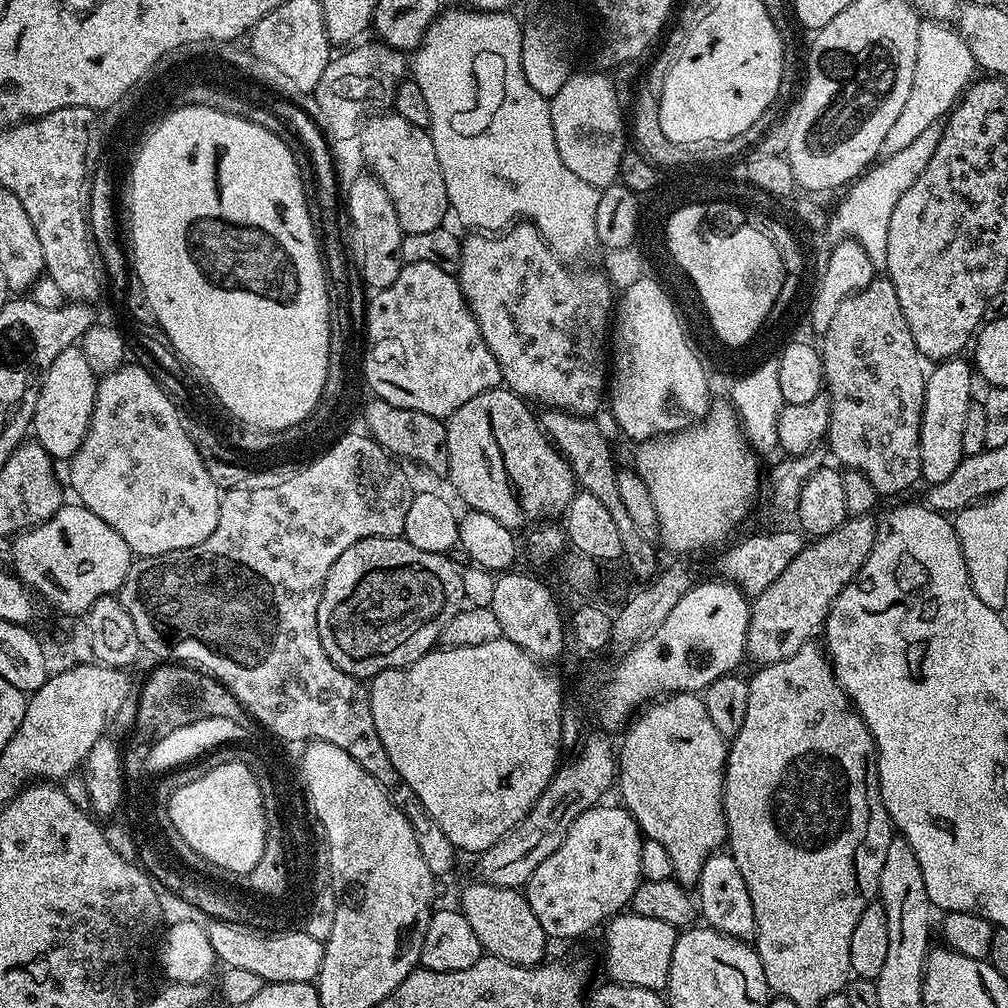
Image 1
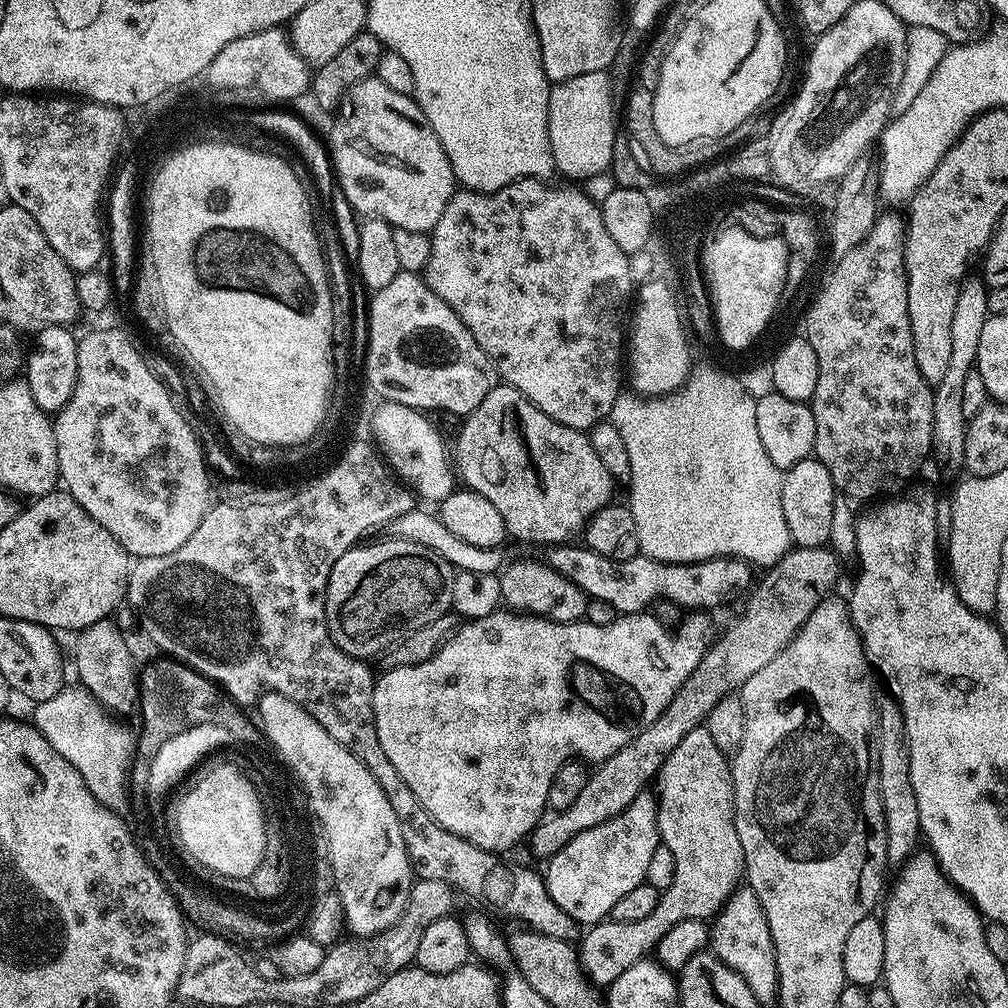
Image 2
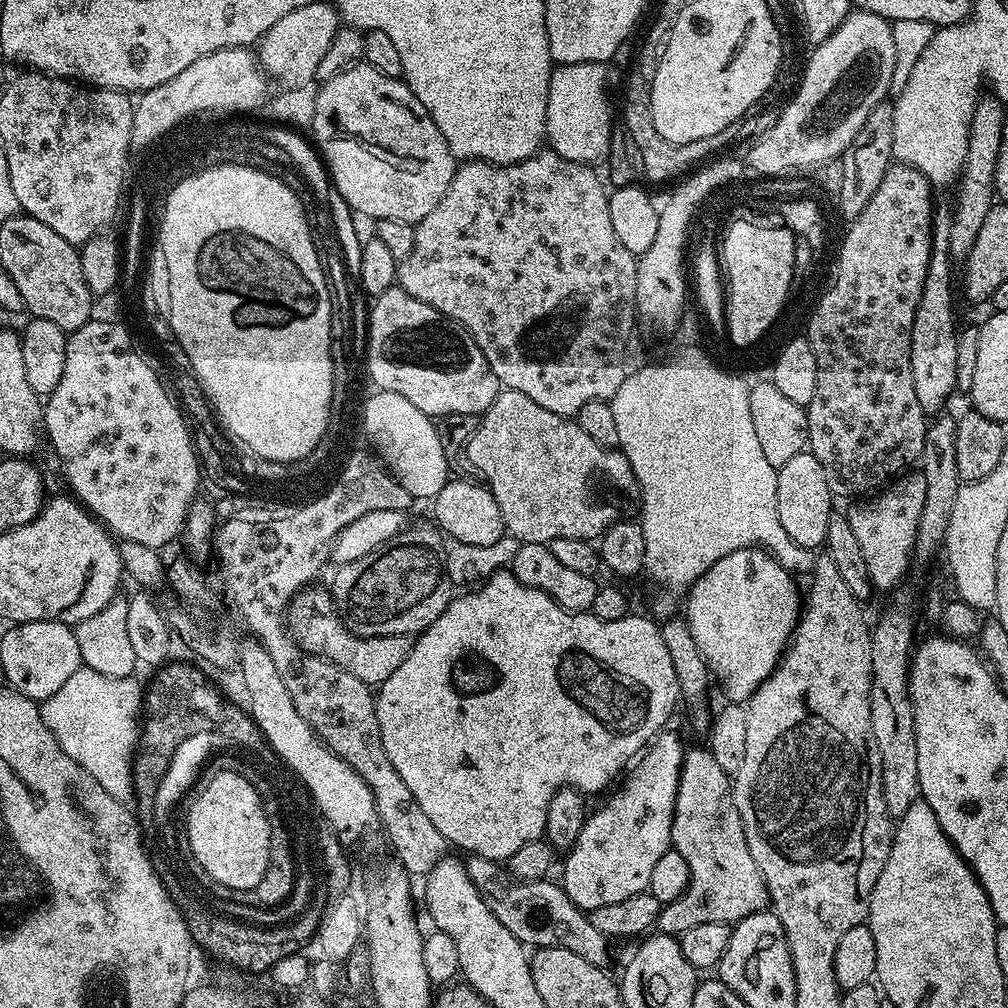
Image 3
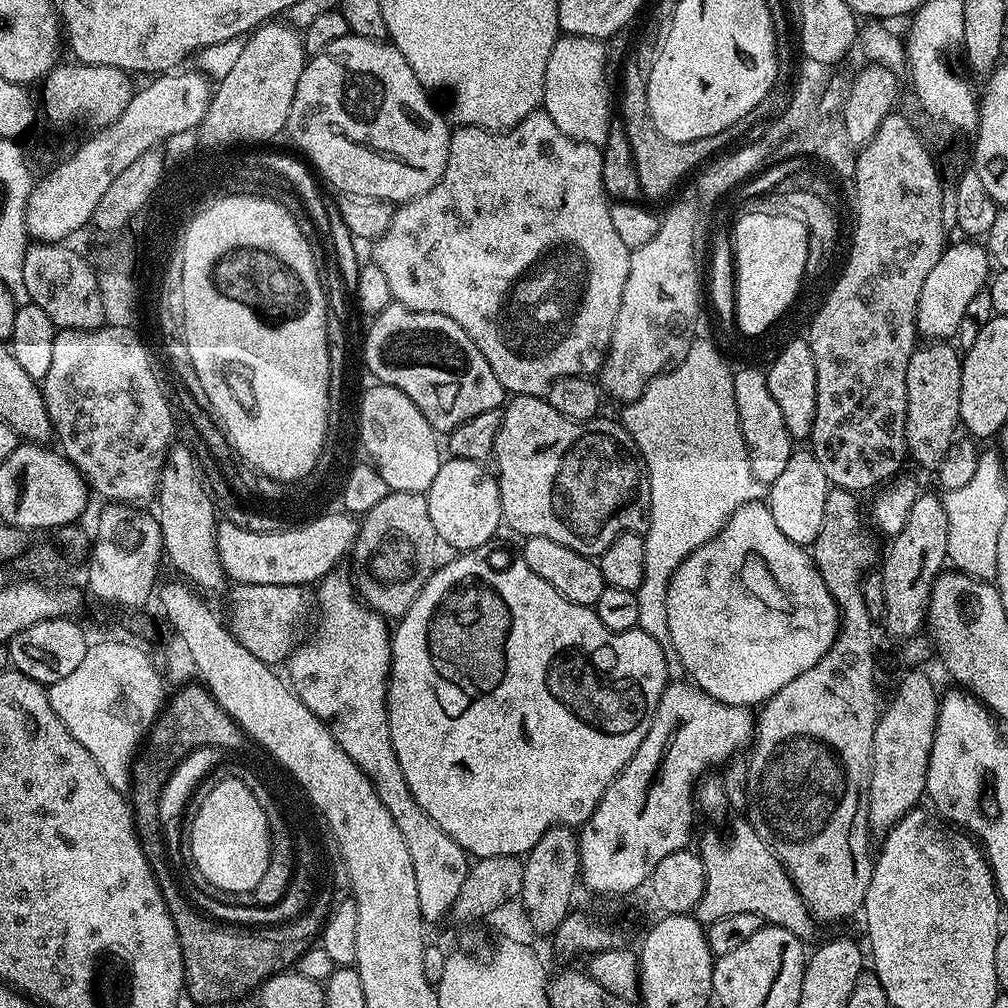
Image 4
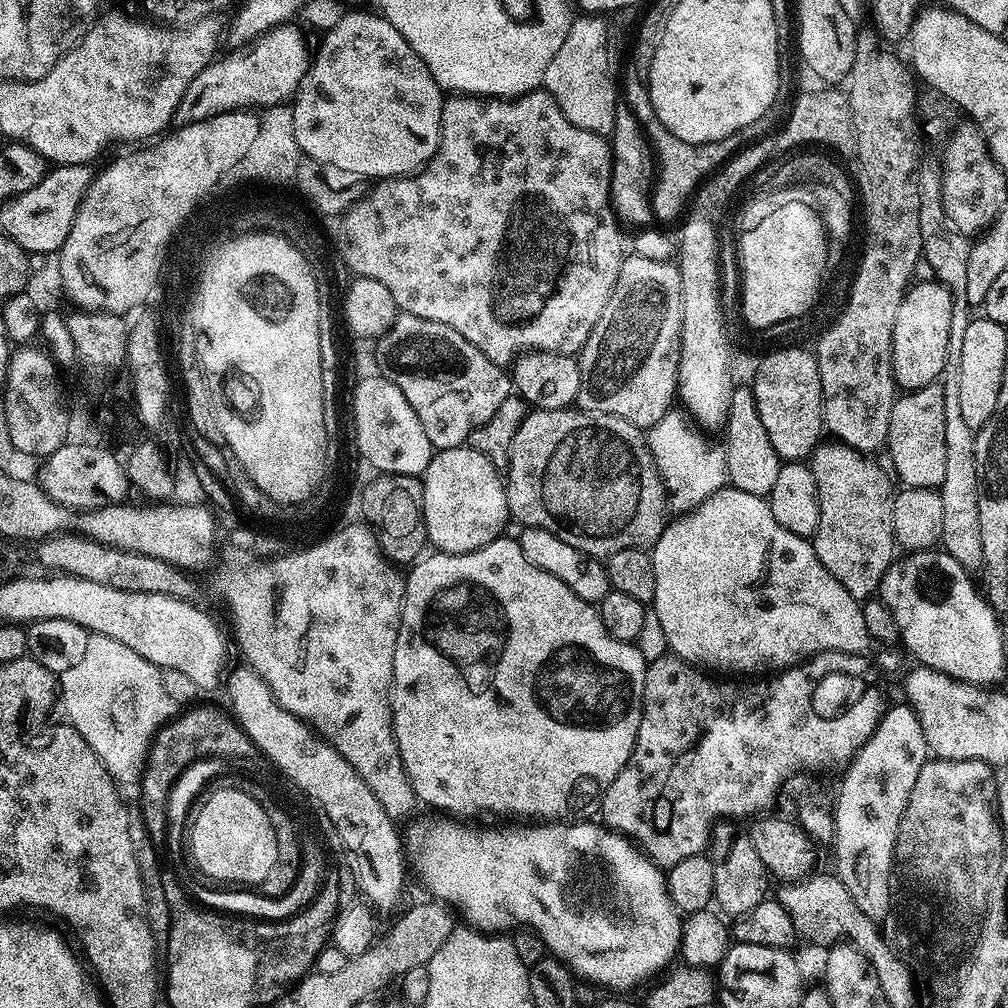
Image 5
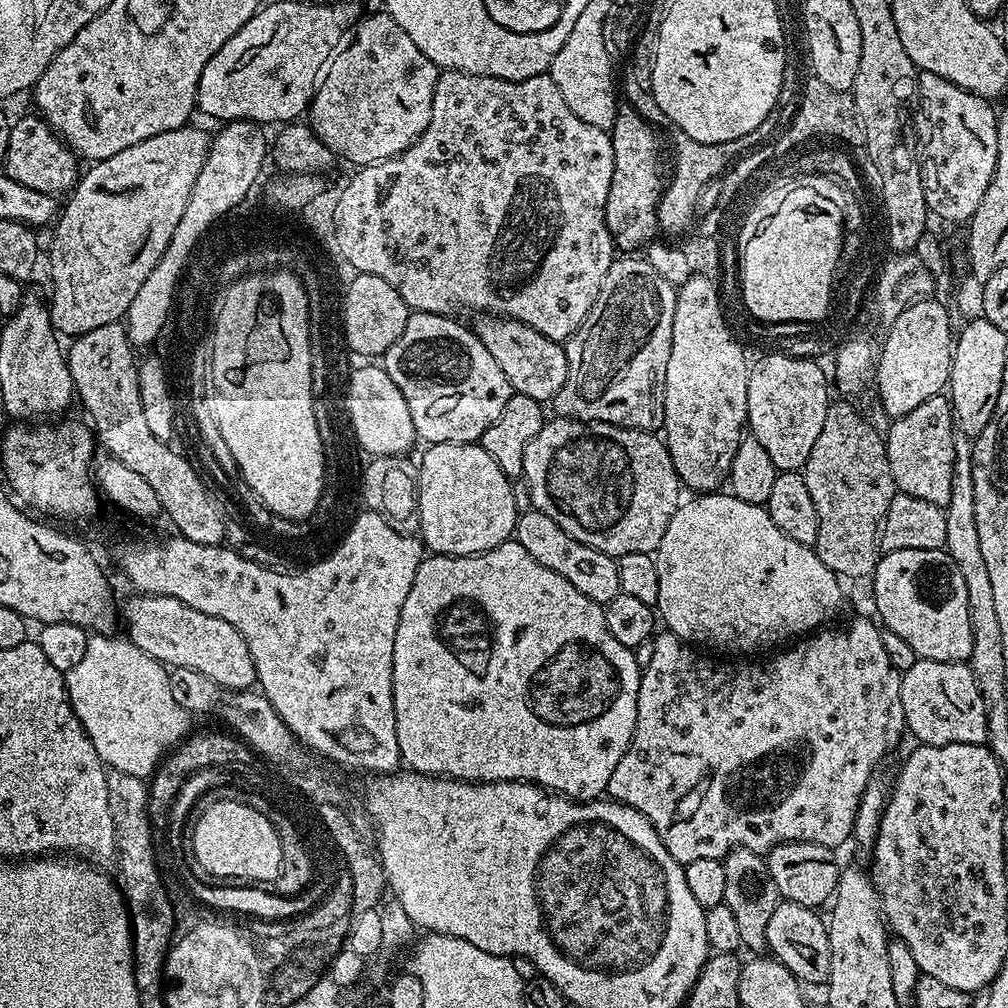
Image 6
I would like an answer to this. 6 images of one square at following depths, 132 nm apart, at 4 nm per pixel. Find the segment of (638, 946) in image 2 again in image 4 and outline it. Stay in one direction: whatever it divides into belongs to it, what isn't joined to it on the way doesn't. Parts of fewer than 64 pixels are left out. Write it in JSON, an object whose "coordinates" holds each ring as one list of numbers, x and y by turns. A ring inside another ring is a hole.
{"coordinates":[[747,819,734,821,729,836,706,833,698,851,706,866,706,890,702,890,702,898,694,910,701,924,718,922,718,918,726,918,726,914,758,914,765,925,785,928,798,937,808,938,814,925,812,913,780,859,758,838]]}

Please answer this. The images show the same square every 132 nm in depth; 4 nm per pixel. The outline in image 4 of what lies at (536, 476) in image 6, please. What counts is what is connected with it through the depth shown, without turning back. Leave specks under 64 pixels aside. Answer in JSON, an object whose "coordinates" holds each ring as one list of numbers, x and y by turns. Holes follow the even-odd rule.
{"coordinates":[[512,396,503,405,502,411,504,417,496,439,496,451,494,453,494,465,496,464,496,468,494,467,494,472,498,477,500,486,503,523,507,527,509,524,520,535,520,538,530,536,550,538,554,542,562,542,562,546,570,546,570,550,574,550,578,554,599,558,606,550,606,546,610,546,610,542,614,542,614,538,618,538,618,534,634,532,645,527,648,518,648,499,650,498,648,472,644,468,644,458,640,455,634,438,624,428,623,423,616,421,615,424,612,420,604,420,605,418,571,420,562,414,558,414,558,410,554,410,554,406,550,406,547,399,539,396]]}

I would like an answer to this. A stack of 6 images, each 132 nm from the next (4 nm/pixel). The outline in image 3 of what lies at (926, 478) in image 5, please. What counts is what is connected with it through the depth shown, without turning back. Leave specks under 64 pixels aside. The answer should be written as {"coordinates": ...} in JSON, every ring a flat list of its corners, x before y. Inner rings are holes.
{"coordinates":[[937,207,934,212,934,231,932,242,935,251,928,263,926,282,922,298,912,327,910,338,910,366,914,374,914,394,918,394,918,403,925,414,936,414,948,400,951,392,957,391,956,371,958,370,958,327,956,316,952,313,952,267,948,251,952,218,949,209]]}

